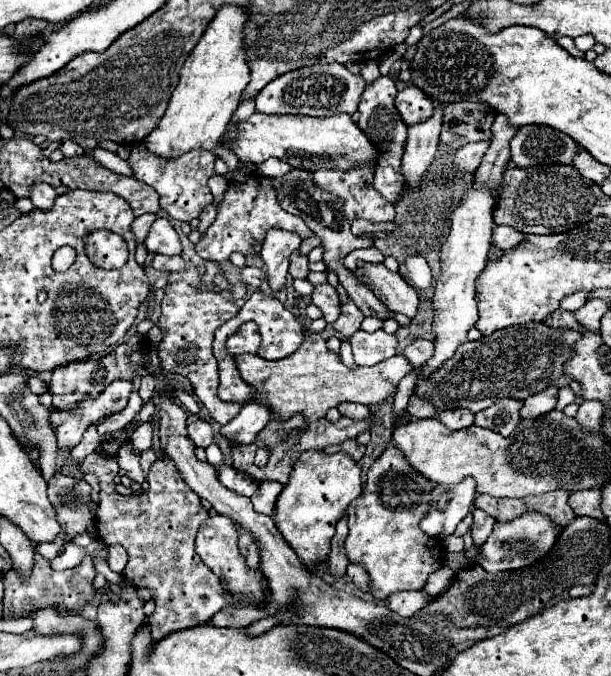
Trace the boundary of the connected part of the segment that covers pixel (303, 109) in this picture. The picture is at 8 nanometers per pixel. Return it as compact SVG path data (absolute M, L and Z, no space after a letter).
M310 65L274 79L256 95L256 111L262 113L282 113L282 115L310 115L310 117L330 117L338 113L354 115L358 111L360 95L366 89L362 75L350 73L344 65Z

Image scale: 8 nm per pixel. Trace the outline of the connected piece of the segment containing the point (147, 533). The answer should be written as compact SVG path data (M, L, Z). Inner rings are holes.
M92 453L86 457L86 463L82 463L82 469L86 473L94 473L102 487L102 499L96 511L98 539L102 539L106 545L120 543L128 551L128 565L124 575L138 583L138 587L146 587L154 593L156 611L144 623L150 627L154 643L162 641L164 635L168 637L170 633L208 623L214 613L232 603L230 595L222 591L218 577L194 551L198 527L208 517L208 511L200 505L200 497L182 481L174 461L165 457L152 464L148 473L148 499L122 497L116 493L116 457L102 457L100 453Z

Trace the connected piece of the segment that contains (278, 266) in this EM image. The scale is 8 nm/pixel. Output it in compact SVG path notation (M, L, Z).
M270 229L266 233L260 257L266 263L266 275L272 291L280 291L280 287L286 283L286 273L288 273L288 257L292 251L296 251L300 245L300 237L282 231L282 229Z

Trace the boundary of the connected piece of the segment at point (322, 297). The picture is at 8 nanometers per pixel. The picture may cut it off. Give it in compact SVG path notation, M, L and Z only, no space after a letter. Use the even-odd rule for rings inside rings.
M330 283L314 285L312 303L314 303L318 309L322 309L326 323L334 323L334 321L338 319L338 315L340 315L340 299L338 299L336 289L334 289Z

